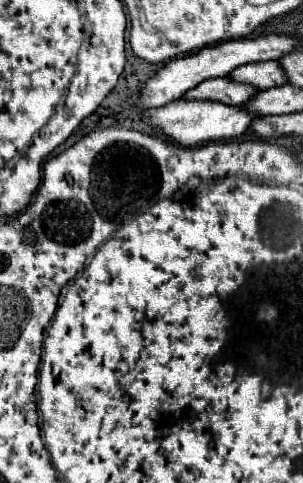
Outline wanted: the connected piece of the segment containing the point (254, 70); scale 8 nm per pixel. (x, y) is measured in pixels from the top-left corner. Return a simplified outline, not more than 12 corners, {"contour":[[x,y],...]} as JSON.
{"contour":[[275,60],[239,66],[229,74],[259,90],[287,84]]}

